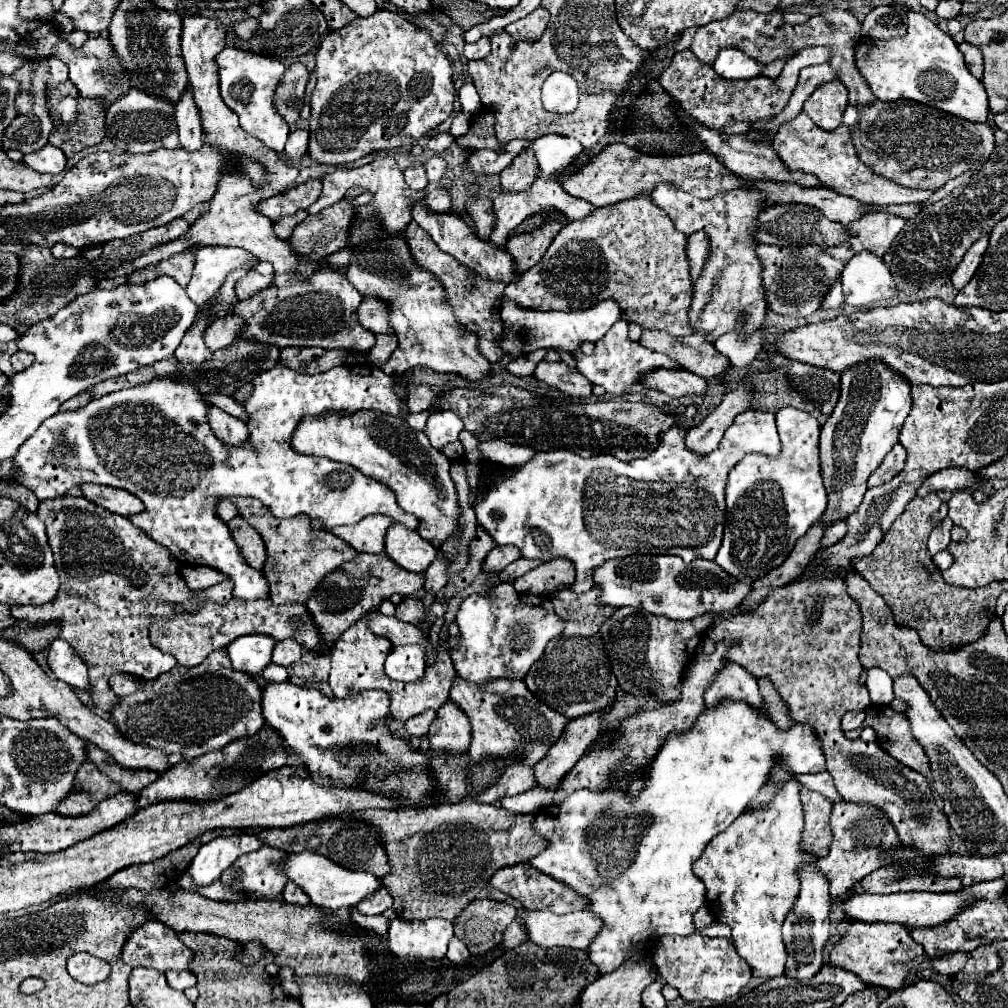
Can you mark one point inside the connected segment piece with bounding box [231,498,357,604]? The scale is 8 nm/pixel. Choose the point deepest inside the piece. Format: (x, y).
(298, 557)

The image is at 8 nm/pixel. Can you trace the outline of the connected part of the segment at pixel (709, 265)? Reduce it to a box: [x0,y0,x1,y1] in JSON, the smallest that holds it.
[651,184,767,338]

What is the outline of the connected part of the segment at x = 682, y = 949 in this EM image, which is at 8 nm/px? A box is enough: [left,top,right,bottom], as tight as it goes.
[653,932,751,1006]

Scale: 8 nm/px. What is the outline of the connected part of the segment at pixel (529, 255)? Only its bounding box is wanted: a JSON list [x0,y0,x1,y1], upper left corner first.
[507,222,563,274]

